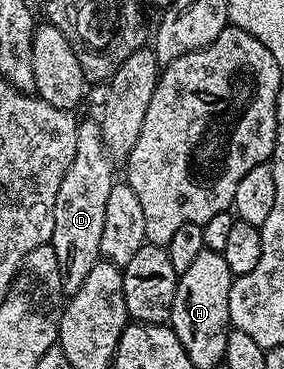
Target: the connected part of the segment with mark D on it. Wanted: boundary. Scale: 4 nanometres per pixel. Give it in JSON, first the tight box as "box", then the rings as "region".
{"box":[49,119,116,294],"region":[[[83,119],[78,126],[72,166],[68,166],[64,182],[60,182],[60,190],[56,190],[54,229],[49,242],[58,255],[63,293],[73,294],[80,290],[84,278],[88,278],[92,266],[96,266],[101,257],[100,237],[104,230],[104,213],[108,207],[108,194],[112,194],[112,186],[116,183],[113,167],[115,165],[102,141],[101,123],[94,121],[93,124]]]}

